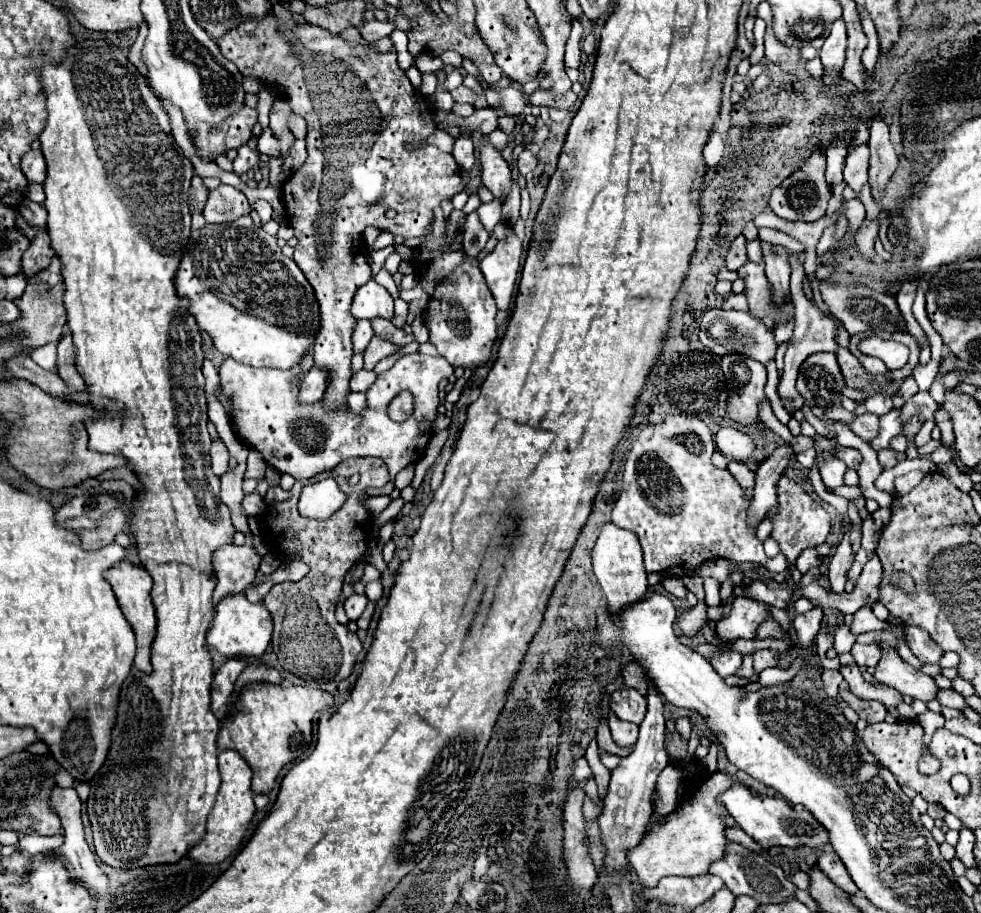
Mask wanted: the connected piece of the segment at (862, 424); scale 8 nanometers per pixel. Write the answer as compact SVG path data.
M862 413L862 415L854 415L852 421L844 423L840 421L844 427L848 427L852 433L856 433L858 437L862 437L864 441L870 441L878 435L878 415L872 413Z

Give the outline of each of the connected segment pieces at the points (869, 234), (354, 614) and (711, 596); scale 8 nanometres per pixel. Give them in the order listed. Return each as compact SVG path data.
M874 219L874 221L866 221L866 223L860 227L858 235L856 235L856 245L858 245L858 251L864 253L870 261L882 263L882 257L878 257L876 251L874 251L874 239L876 239L876 235L878 235L878 227L880 227L880 225L878 225L876 219Z
M352 595L352 597L348 597L346 603L344 603L344 609L346 609L348 619L350 621L356 621L362 615L362 611L366 609L366 603L368 603L368 597L366 595Z
M704 579L704 591L706 591L706 605L716 607L720 605L720 583L714 579Z

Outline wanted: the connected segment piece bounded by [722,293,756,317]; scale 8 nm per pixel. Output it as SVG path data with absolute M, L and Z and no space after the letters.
M736 293L728 295L728 299L724 301L722 309L726 309L726 311L730 311L730 309L734 309L734 311L744 311L744 313L748 313L748 315L756 317L756 315L754 315L754 313L750 311L750 307L748 307L748 301L746 301L746 295L736 295Z

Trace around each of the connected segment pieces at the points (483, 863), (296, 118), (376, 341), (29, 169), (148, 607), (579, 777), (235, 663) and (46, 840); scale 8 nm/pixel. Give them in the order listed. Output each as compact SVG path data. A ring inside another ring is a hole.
M479 855L474 862L473 879L475 881L480 880L487 874L490 863L486 855Z
M292 115L288 125L290 125L290 131L294 133L296 139L304 139L306 137L306 123L304 123L304 119L300 115Z
M374 335L372 341L370 341L370 345L366 347L366 353L364 353L364 369L368 369L368 371L374 369L374 365L376 365L380 359L390 357L390 355L394 355L394 353L398 353L398 351L400 351L398 345L388 343L388 341L380 339L378 335Z
M40 151L24 153L22 161L20 161L20 169L30 183L42 183L44 175L46 175L46 163L44 163L44 157L40 155Z
M120 561L116 563L108 573L106 573L106 579L108 583L112 585L114 589L114 595L120 603L120 609L124 613L124 617L128 619L128 623L132 625L134 629L134 635L136 635L136 657L134 657L134 667L146 675L152 673L152 665L150 665L150 645L154 641L154 635L156 635L156 615L154 615L154 605L152 605L152 599L150 599L150 589L152 589L152 577L150 573L140 567L140 565L134 565L130 561Z
M580 757L580 759L574 763L574 779L576 779L578 783L584 783L584 781L590 779L590 777L592 777L592 771L590 771L586 759Z
M228 659L214 675L214 687L212 687L212 713L220 715L220 711L228 703L228 695L232 695L232 687L236 683L236 677L244 671L248 663L244 659Z
M61 834L52 837L29 835L19 838L19 846L32 856L39 853L59 848L64 842Z

